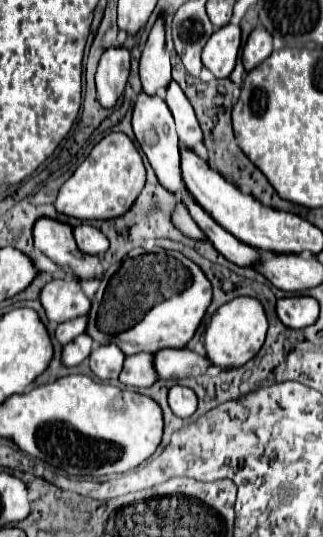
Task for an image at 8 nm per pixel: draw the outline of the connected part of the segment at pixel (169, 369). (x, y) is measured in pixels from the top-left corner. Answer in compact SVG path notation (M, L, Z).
M187 347L163 349L155 353L155 369L159 371L159 379L191 377L195 367L199 367L201 371L207 371L211 367L211 361Z

